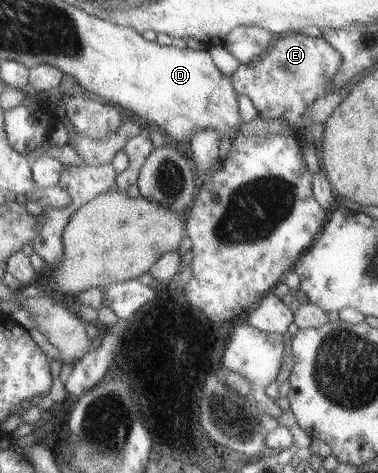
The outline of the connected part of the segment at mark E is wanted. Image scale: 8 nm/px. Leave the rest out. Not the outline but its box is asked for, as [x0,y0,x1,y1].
[231,33,341,141]

